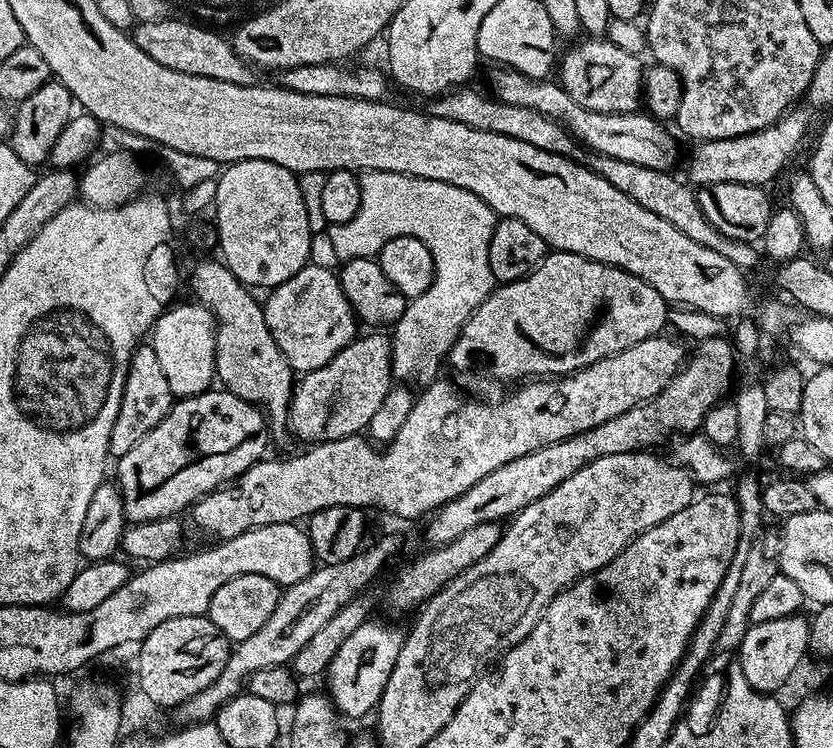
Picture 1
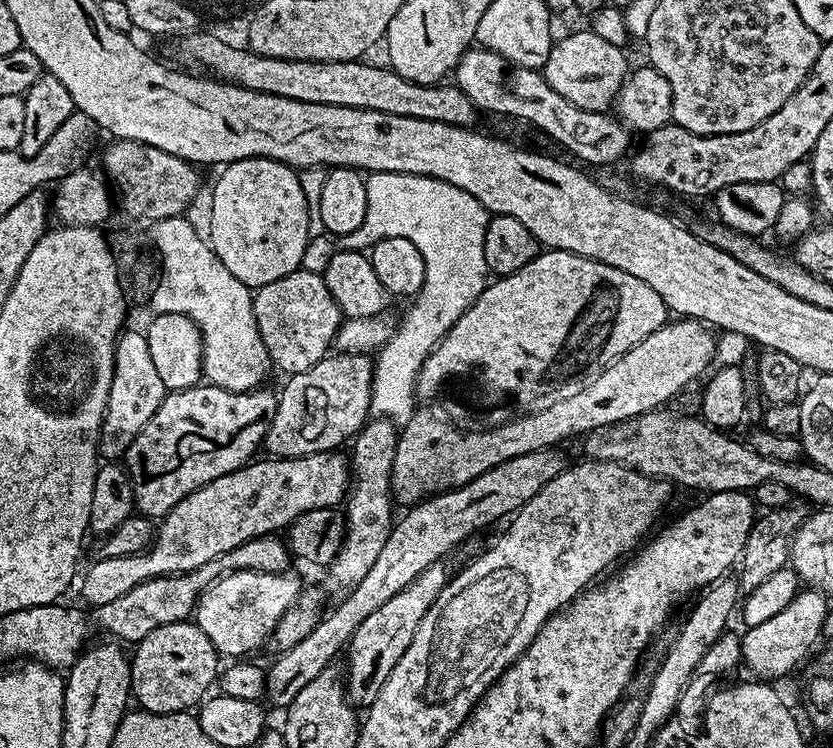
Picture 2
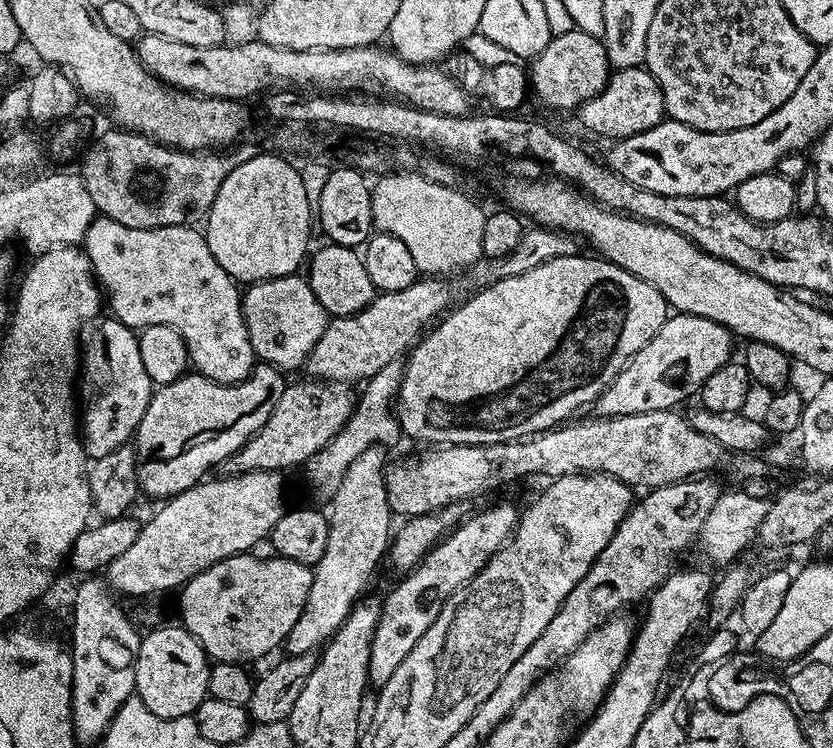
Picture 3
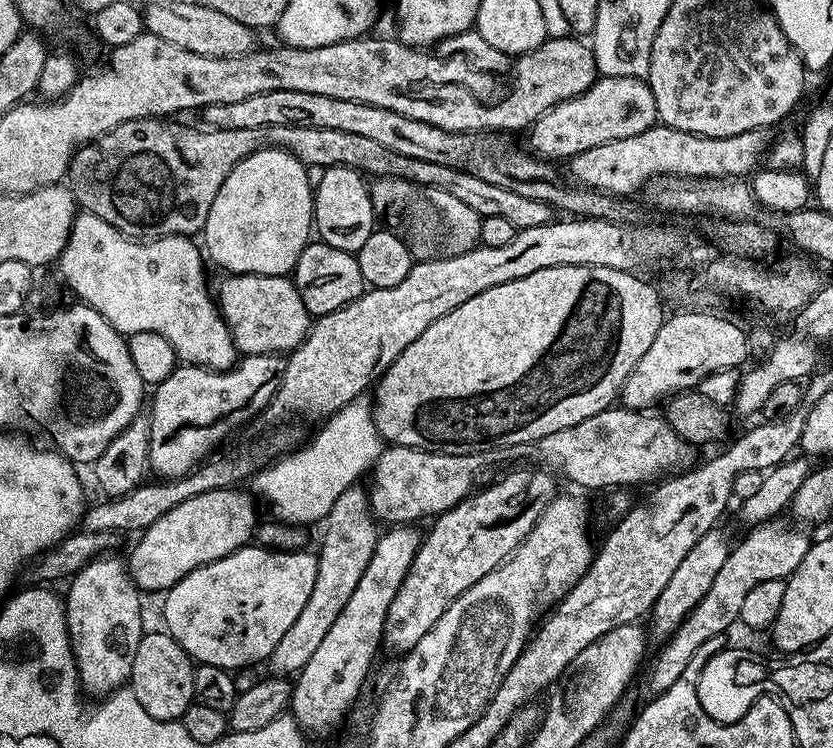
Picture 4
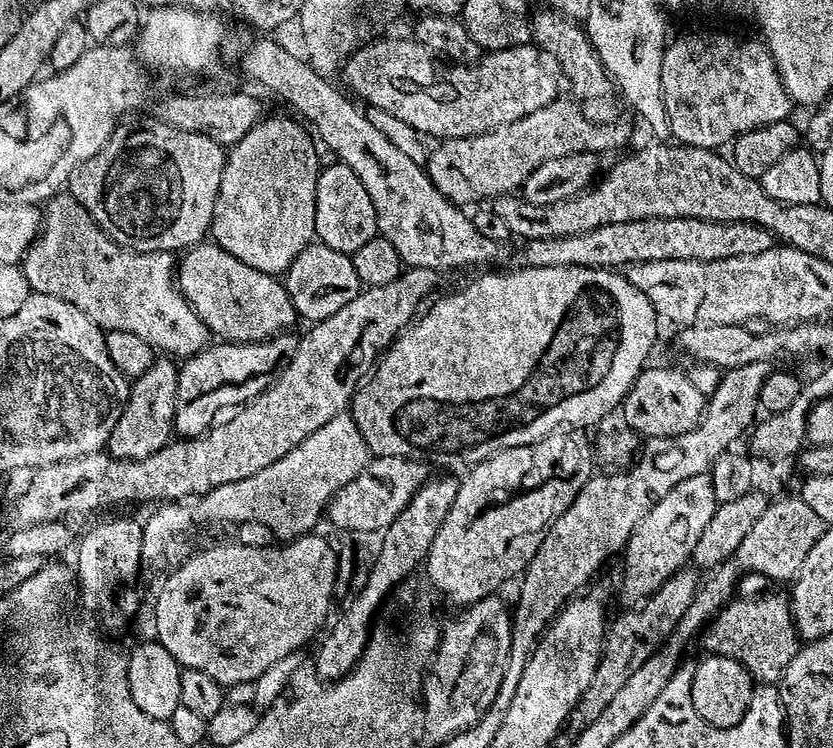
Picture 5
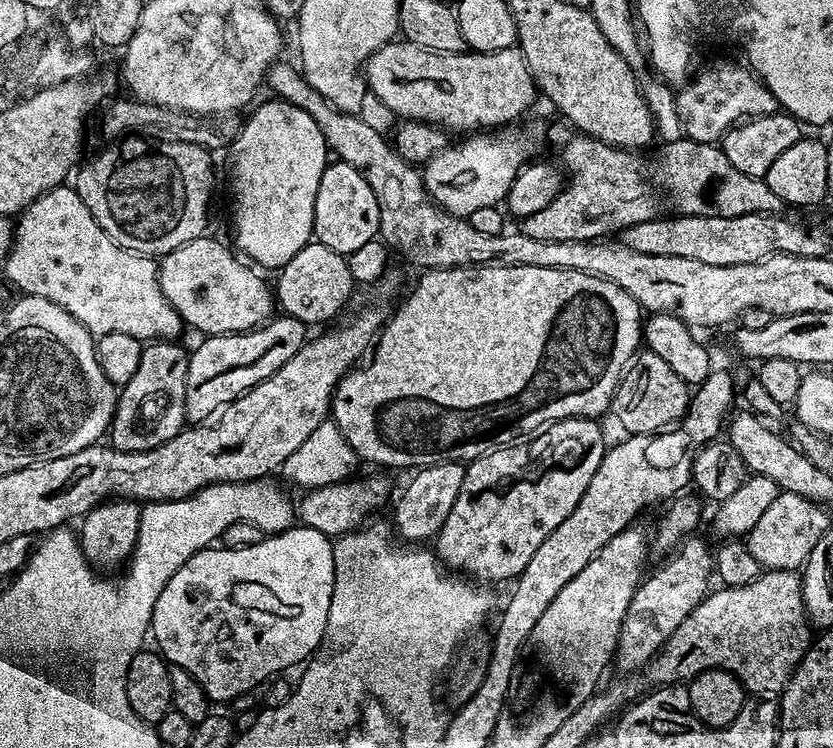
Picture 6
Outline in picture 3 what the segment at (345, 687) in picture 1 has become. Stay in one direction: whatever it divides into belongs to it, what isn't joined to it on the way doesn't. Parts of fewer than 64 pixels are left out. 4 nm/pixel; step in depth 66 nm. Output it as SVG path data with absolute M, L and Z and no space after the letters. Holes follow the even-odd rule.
M496 504L493 508L484 508L460 521L439 544L424 556L423 560L412 569L411 572L401 575L400 581L388 592L388 597L383 597L380 605L380 617L374 630L374 642L370 646L370 660L368 662L368 683L372 686L382 686L390 682L390 674L402 666L402 658L414 650L418 638L430 630L430 622L438 618L442 606L463 584L470 582L486 566L486 562L492 555L508 543L511 535L516 530L518 508L512 504Z

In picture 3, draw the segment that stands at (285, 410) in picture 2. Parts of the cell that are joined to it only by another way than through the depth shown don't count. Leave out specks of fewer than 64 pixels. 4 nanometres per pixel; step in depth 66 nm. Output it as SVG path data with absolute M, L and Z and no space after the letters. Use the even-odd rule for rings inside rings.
M307 378L297 384L289 383L274 414L266 418L266 426L255 432L230 458L226 458L218 469L221 477L240 476L243 472L279 472L284 468L296 468L307 465L314 454L335 440L344 430L346 422L352 417L354 392L347 383L319 378Z

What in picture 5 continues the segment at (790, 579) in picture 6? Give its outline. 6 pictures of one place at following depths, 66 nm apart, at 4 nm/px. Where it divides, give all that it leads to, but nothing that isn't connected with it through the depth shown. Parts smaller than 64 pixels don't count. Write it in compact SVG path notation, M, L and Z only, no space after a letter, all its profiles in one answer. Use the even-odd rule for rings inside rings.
M775 590L762 596L733 599L704 629L703 640L705 653L739 660L753 680L764 686L779 685L785 670L802 647L792 621L789 597L779 596Z

